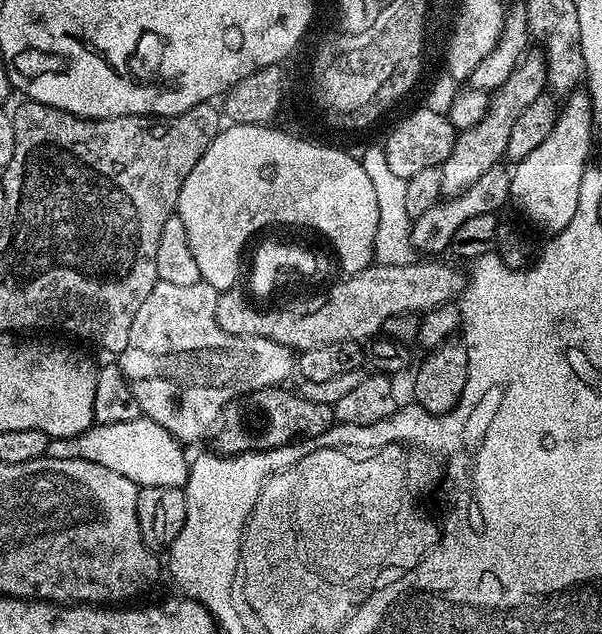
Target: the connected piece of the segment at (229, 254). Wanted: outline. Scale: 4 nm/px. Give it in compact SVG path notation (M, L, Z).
M230 124L219 130L212 144L208 144L204 156L200 156L196 168L188 172L188 180L184 180L178 193L176 213L180 220L184 220L188 245L200 267L202 281L212 284L212 288L219 292L230 290L230 282L234 282L234 270L238 270L238 246L242 246L242 238L246 238L256 224L270 222L270 218L290 218L290 222L314 222L314 226L322 226L322 230L334 234L338 250L342 250L342 259L346 261L346 270L354 274L374 262L376 224L380 220L380 212L376 209L372 180L368 172L364 172L361 161L334 146L305 142L294 134L285 134L274 128L270 124Z

